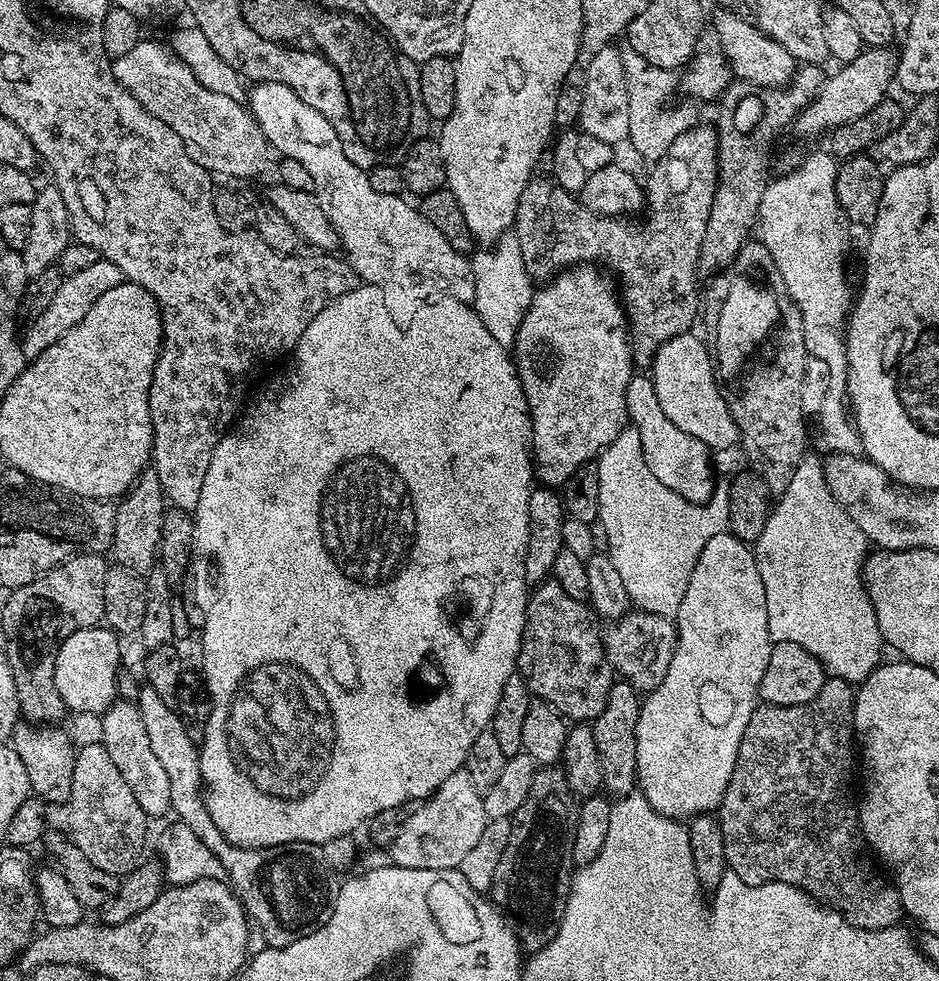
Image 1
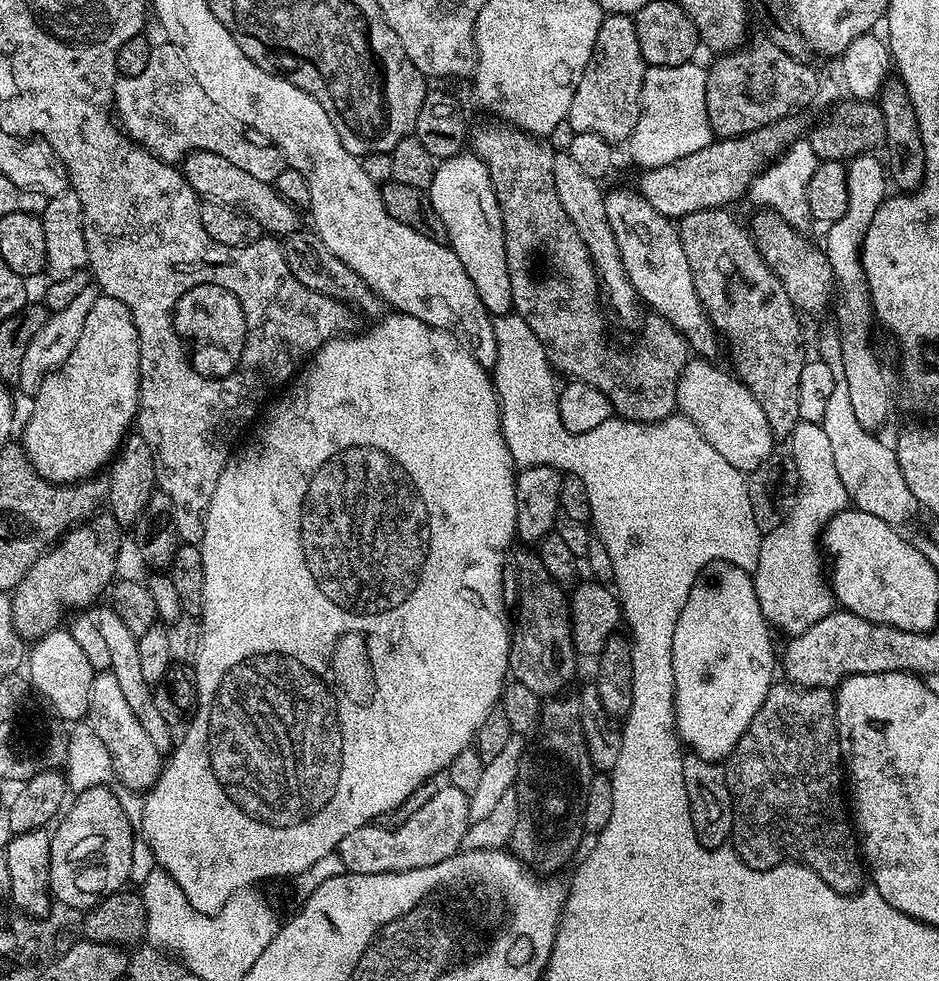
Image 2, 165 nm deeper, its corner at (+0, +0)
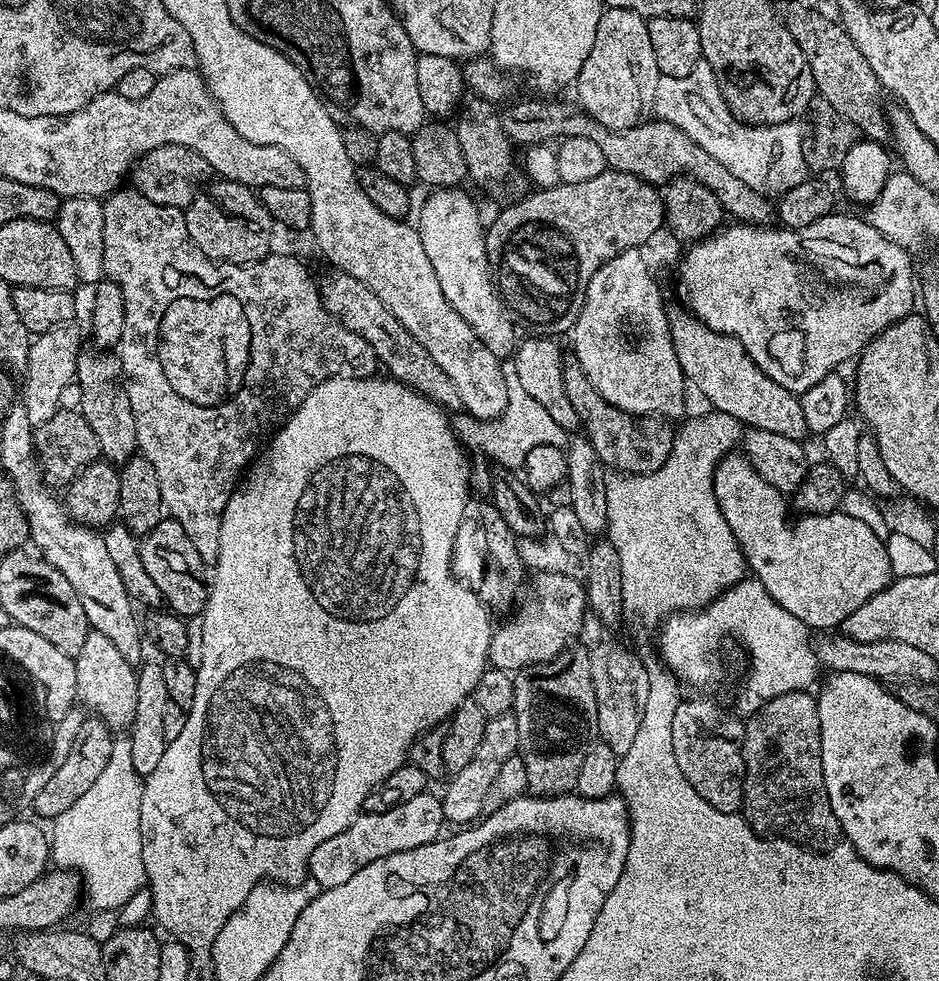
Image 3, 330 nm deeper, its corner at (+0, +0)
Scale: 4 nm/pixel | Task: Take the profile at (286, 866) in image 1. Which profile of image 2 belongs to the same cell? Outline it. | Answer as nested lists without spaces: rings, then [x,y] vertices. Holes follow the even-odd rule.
[[[104,606],[96,614],[96,626],[98,634],[102,638],[104,650],[108,656],[107,664],[121,687],[122,694],[125,695],[126,702],[129,703],[130,710],[134,716],[138,718],[138,723],[142,726],[142,730],[146,730],[146,734],[150,737],[150,742],[154,742],[154,746],[161,754],[167,753],[174,744],[174,729],[166,726],[166,721],[159,715],[157,707],[153,700],[153,687],[146,682],[143,677],[136,636],[130,633],[130,630],[123,625],[122,618],[119,618],[117,612],[110,606]]]

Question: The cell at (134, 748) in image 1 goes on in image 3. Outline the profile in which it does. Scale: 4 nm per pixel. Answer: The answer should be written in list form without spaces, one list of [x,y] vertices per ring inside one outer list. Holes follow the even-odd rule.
[[[89,631],[82,650],[74,657],[76,662],[77,701],[93,717],[99,717],[112,730],[127,730],[132,727],[134,706],[138,702],[137,669],[122,658],[121,651],[110,642],[109,638],[96,631]]]

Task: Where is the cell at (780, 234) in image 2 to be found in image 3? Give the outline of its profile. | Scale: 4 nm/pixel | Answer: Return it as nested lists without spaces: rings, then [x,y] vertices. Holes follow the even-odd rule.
[[[536,98],[540,100],[520,100],[517,104],[509,103],[505,112],[499,113],[502,130],[516,146],[530,144],[548,144],[557,138],[577,136],[590,138],[590,142],[602,149],[602,158],[606,158],[608,168],[614,172],[634,174],[647,184],[663,186],[676,176],[691,176],[692,179],[705,184],[724,207],[725,213],[733,221],[741,224],[764,226],[773,219],[774,204],[765,193],[754,190],[742,182],[742,178],[734,178],[722,162],[718,162],[711,154],[706,154],[694,138],[686,138],[678,126],[670,126],[670,122],[649,118],[638,126],[630,126],[622,130],[610,130],[594,118],[590,118],[584,109],[575,103],[563,104],[560,98]],[[512,104],[512,105],[511,105]],[[556,136],[556,137],[555,137]]]

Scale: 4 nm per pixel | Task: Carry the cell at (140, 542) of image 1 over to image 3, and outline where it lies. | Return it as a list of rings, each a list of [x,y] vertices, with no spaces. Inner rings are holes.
[[[108,350],[81,351],[76,362],[75,387],[80,387],[78,410],[90,422],[90,430],[98,437],[103,459],[123,462],[138,452],[138,426],[134,426],[134,410],[130,410],[130,398],[124,389],[120,371],[120,357]]]

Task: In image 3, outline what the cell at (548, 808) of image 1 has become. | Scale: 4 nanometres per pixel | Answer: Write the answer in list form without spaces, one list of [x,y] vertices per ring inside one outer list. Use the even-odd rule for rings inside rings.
[[[575,648],[561,652],[545,664],[532,664],[528,668],[521,668],[512,676],[512,712],[518,722],[518,754],[522,762],[526,762],[528,792],[534,796],[569,795],[576,787],[578,766],[582,766],[582,758],[586,758],[588,745],[597,735],[598,698],[594,698],[594,682],[590,678],[590,658],[585,649]]]

